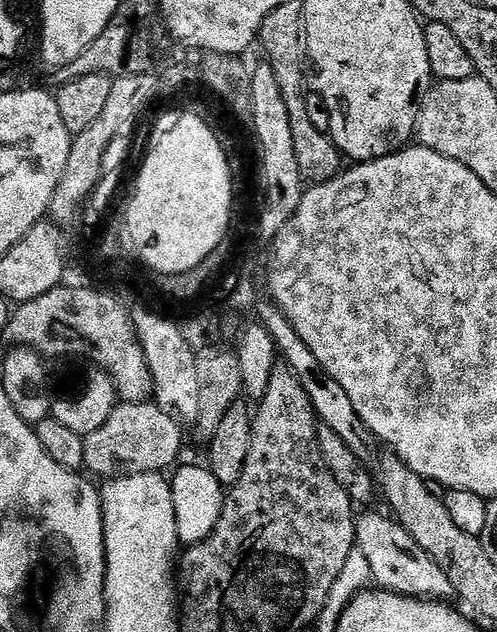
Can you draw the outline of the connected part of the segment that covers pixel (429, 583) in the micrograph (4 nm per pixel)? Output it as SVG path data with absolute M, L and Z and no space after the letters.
M360 513L355 524L355 541L371 565L370 577L374 581L376 578L379 581L376 583L382 589L390 590L393 594L422 596L427 600L443 600L447 593L452 593L447 573L431 555L421 549L417 540L413 540L413 536L409 536L409 532L405 532L403 525L394 517Z

